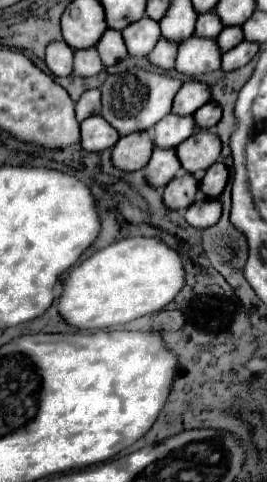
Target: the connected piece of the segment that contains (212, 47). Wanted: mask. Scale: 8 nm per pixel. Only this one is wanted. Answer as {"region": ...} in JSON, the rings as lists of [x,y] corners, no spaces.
{"region":[[[189,37],[179,45],[175,71],[189,75],[189,77],[201,77],[205,73],[217,71],[221,67],[221,55],[215,41],[199,41],[199,37]]]}

